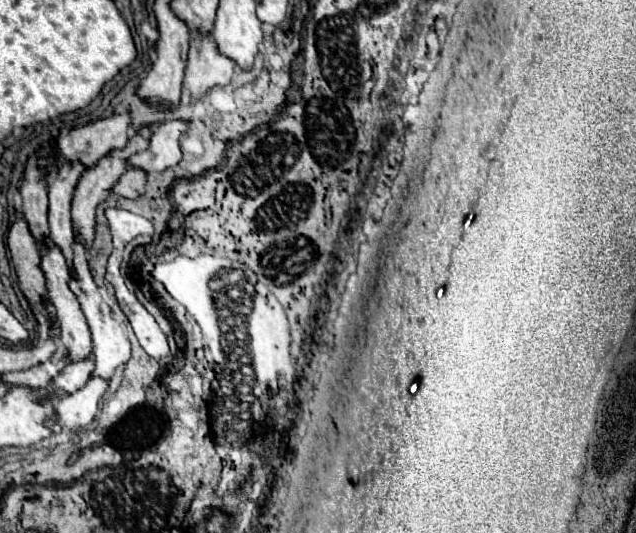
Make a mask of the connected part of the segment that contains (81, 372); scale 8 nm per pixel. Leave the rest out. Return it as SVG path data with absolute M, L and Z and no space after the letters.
M91 355L87 357L87 361L77 361L75 365L67 365L47 387L49 391L55 391L59 397L65 397L77 389L81 389L85 385L85 381L91 375L91 369L95 367L95 361L91 361Z

